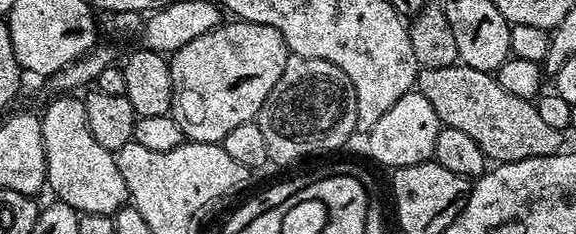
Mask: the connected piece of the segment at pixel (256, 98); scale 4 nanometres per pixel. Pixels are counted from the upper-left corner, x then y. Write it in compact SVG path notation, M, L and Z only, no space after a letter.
M240 19L226 20L207 35L191 39L168 58L173 88L171 116L182 134L190 141L215 145L239 123L254 120L279 83L289 56L283 35L275 27Z

